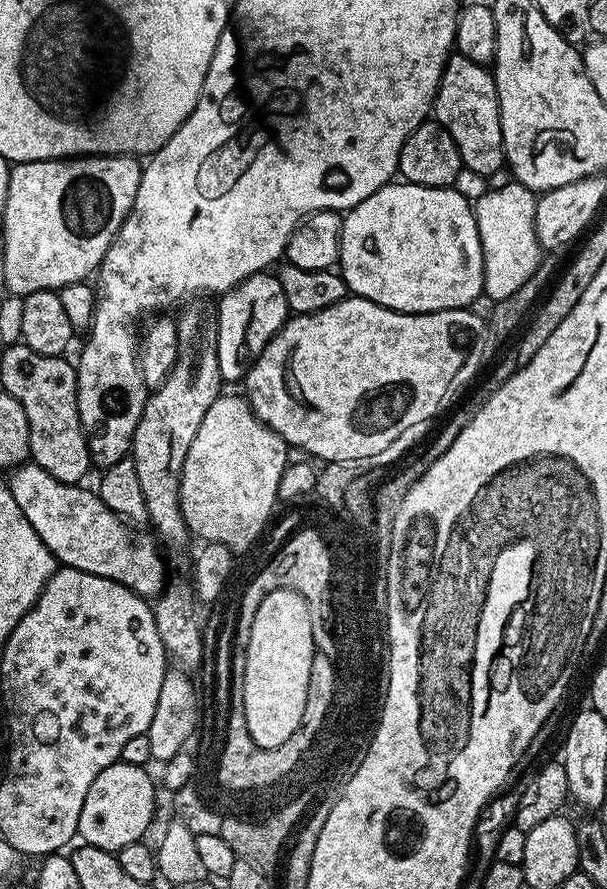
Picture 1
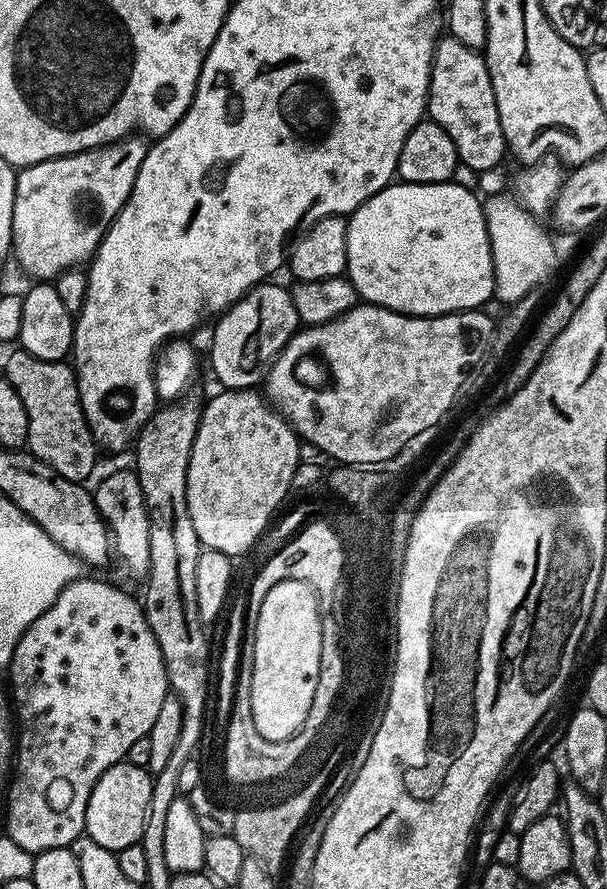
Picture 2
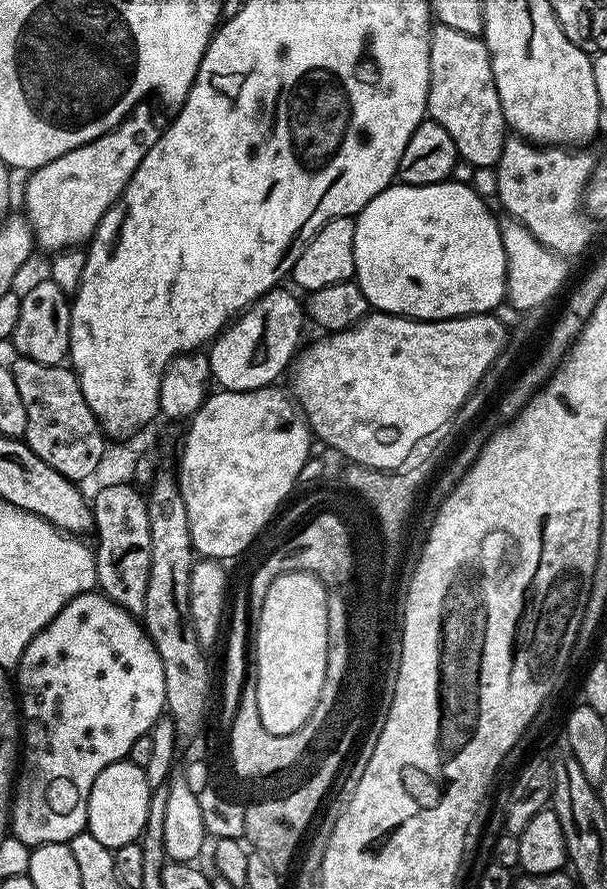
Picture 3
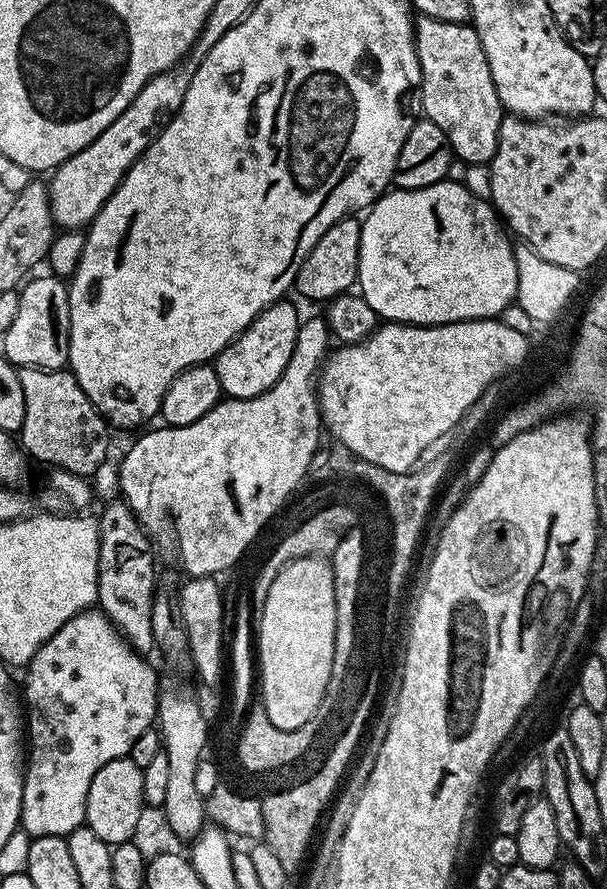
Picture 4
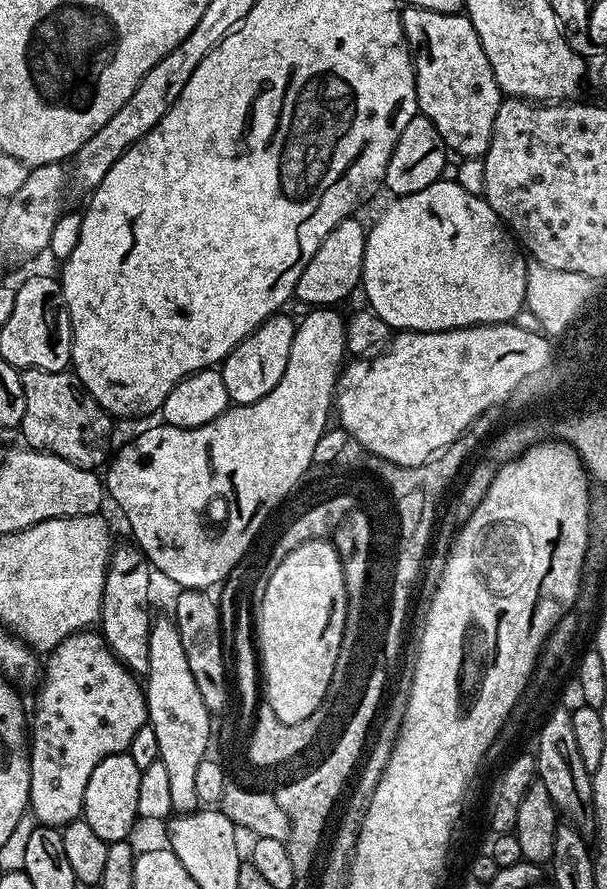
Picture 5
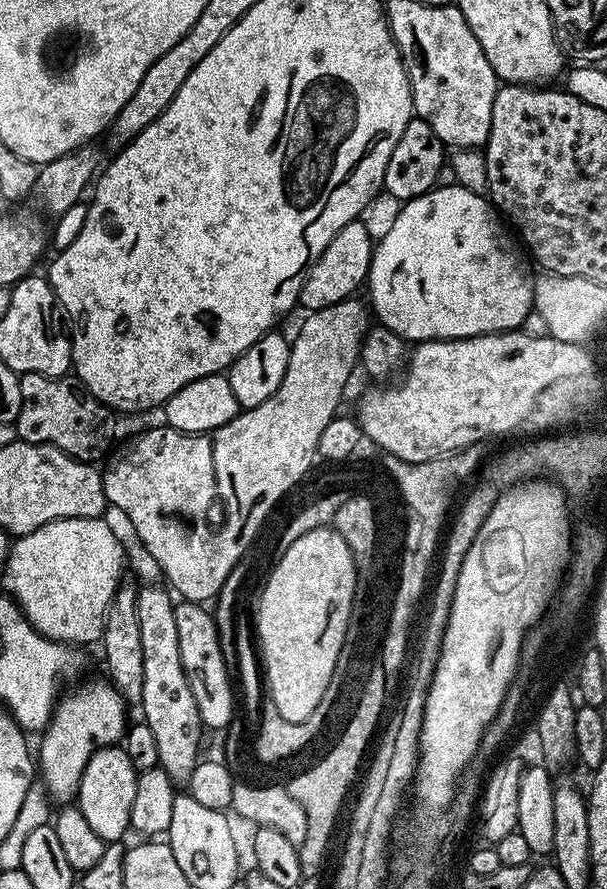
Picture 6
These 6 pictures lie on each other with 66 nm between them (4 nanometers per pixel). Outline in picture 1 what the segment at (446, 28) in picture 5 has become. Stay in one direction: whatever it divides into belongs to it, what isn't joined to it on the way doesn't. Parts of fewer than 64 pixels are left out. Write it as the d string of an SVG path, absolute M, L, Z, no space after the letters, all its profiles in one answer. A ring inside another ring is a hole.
M453 54L440 79L436 91L434 119L454 138L463 167L482 174L485 178L494 170L505 167L504 143L500 103L496 93L495 75L485 65L470 62L470 58Z

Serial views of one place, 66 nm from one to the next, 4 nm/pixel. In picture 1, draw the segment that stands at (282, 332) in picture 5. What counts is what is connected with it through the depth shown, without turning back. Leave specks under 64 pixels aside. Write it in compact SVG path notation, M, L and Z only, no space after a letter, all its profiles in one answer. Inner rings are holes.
M271 271L255 272L250 278L234 285L229 292L219 297L216 308L218 326L218 370L221 381L243 381L253 362L266 350L268 343L282 330L290 311L282 283Z

